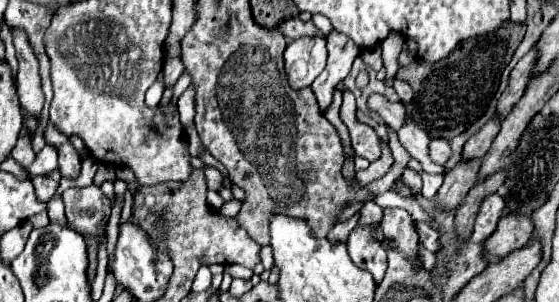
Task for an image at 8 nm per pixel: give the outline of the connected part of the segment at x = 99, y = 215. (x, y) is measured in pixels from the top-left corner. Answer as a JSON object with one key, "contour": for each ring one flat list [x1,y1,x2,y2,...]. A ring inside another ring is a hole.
{"contour":[[90,184,86,188,68,188,64,194,68,226,84,236,90,236,102,244,106,236,106,222,112,212,112,202,100,190,100,186]]}

